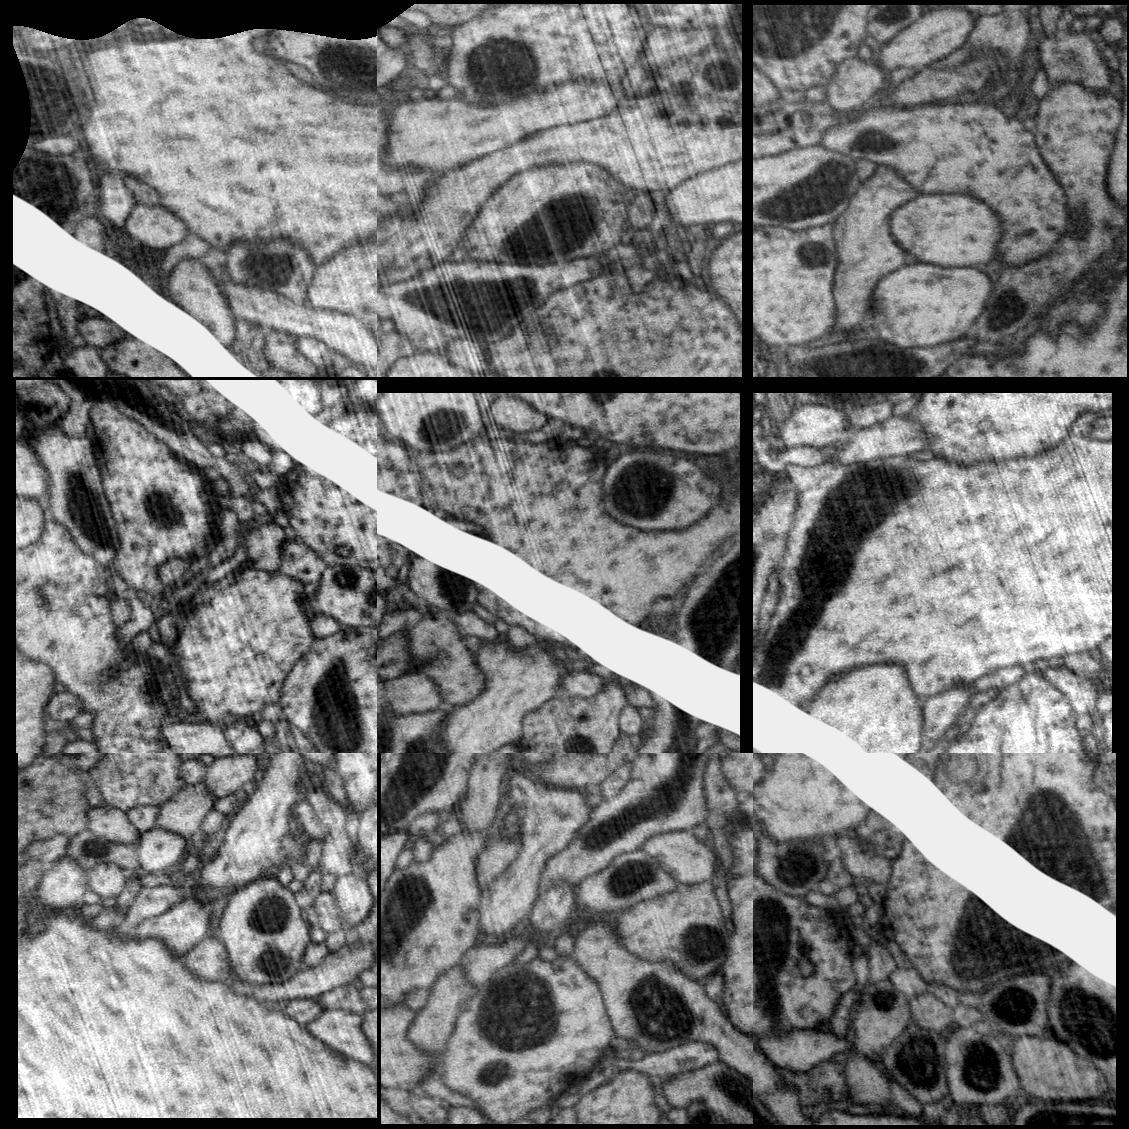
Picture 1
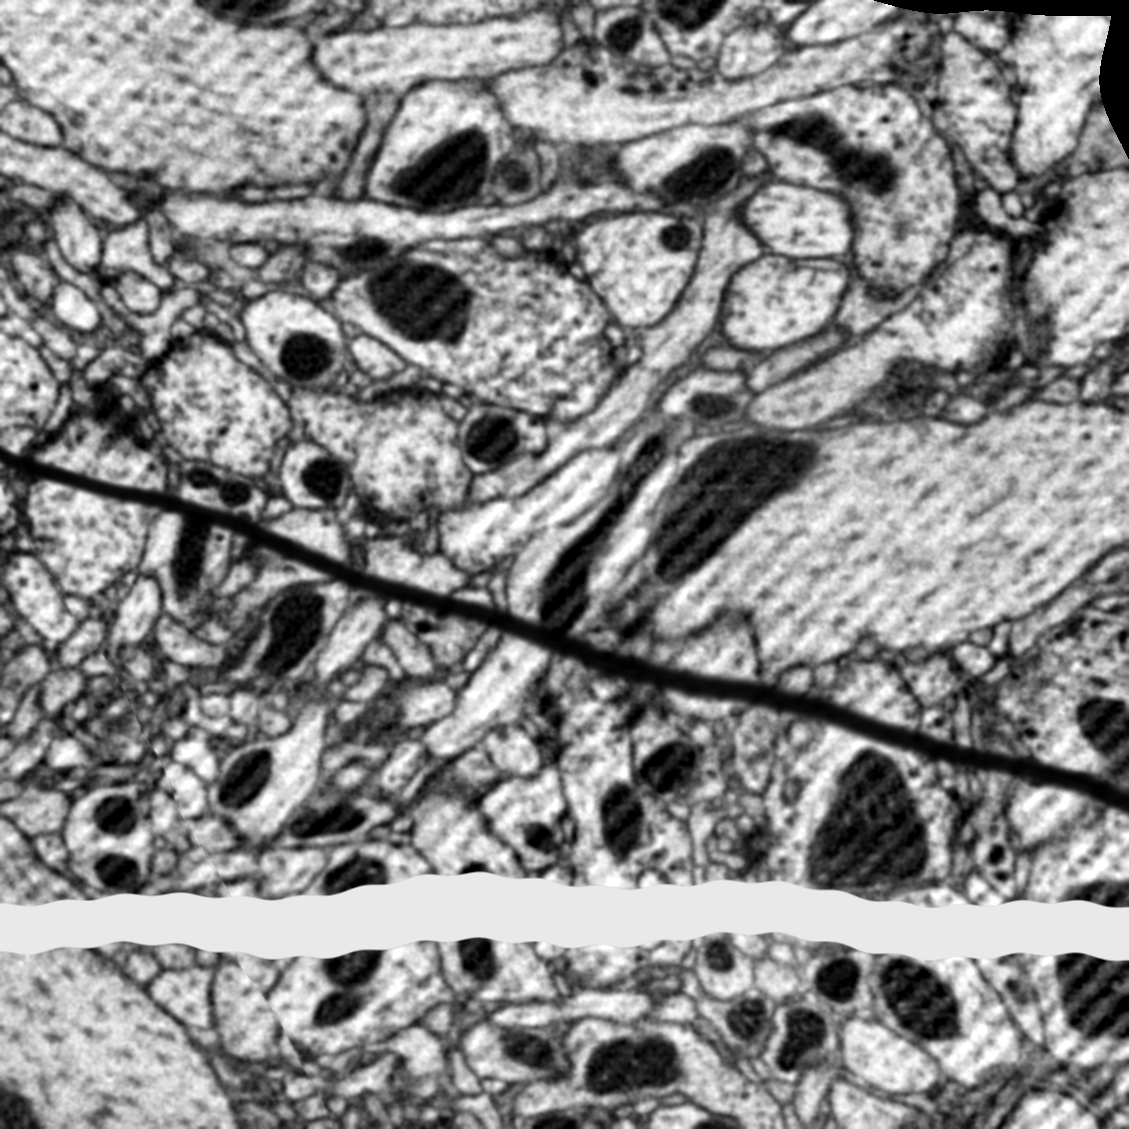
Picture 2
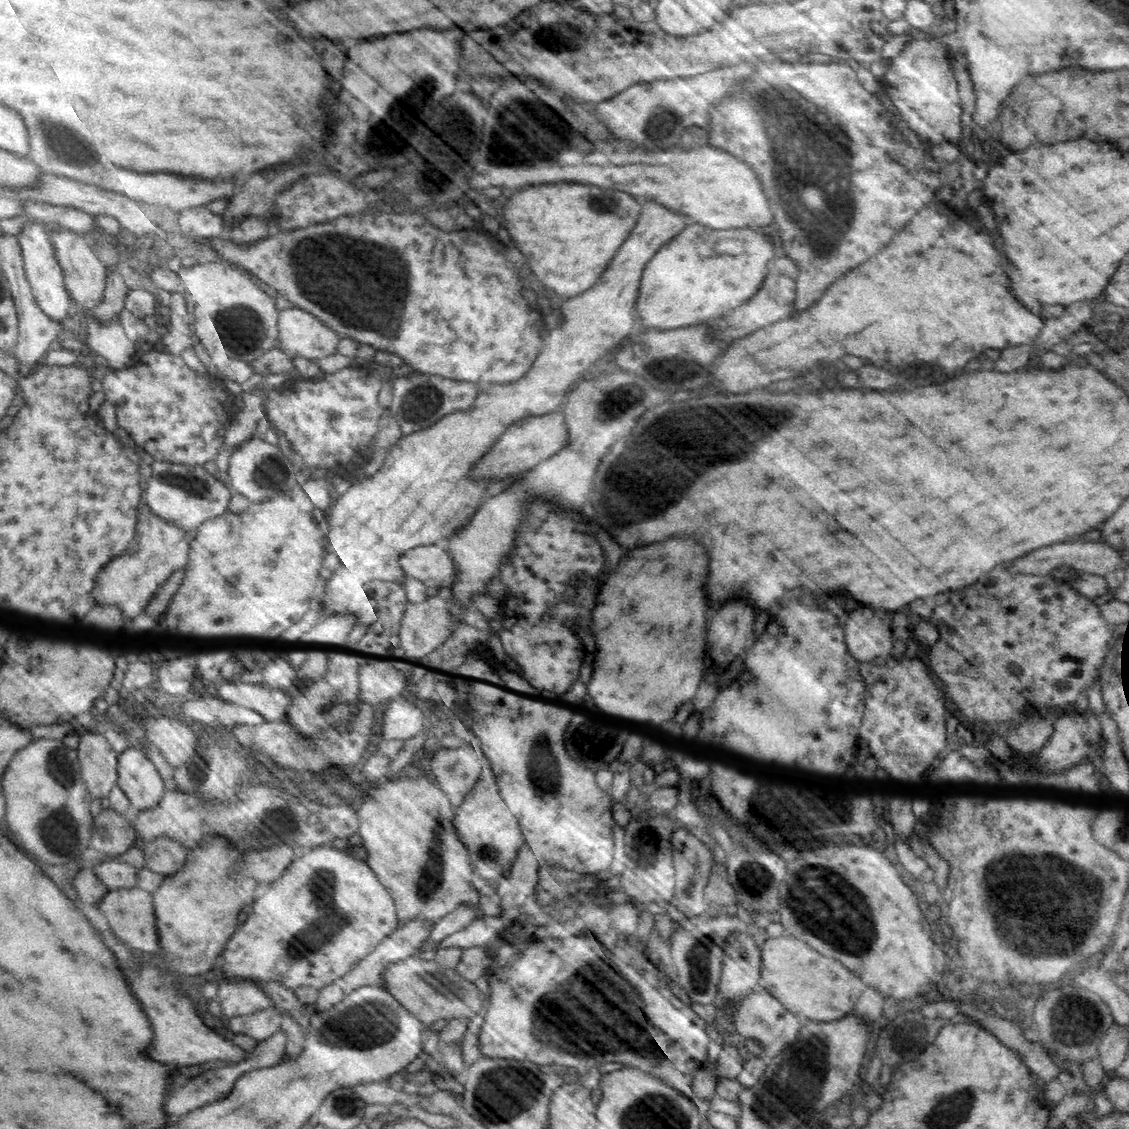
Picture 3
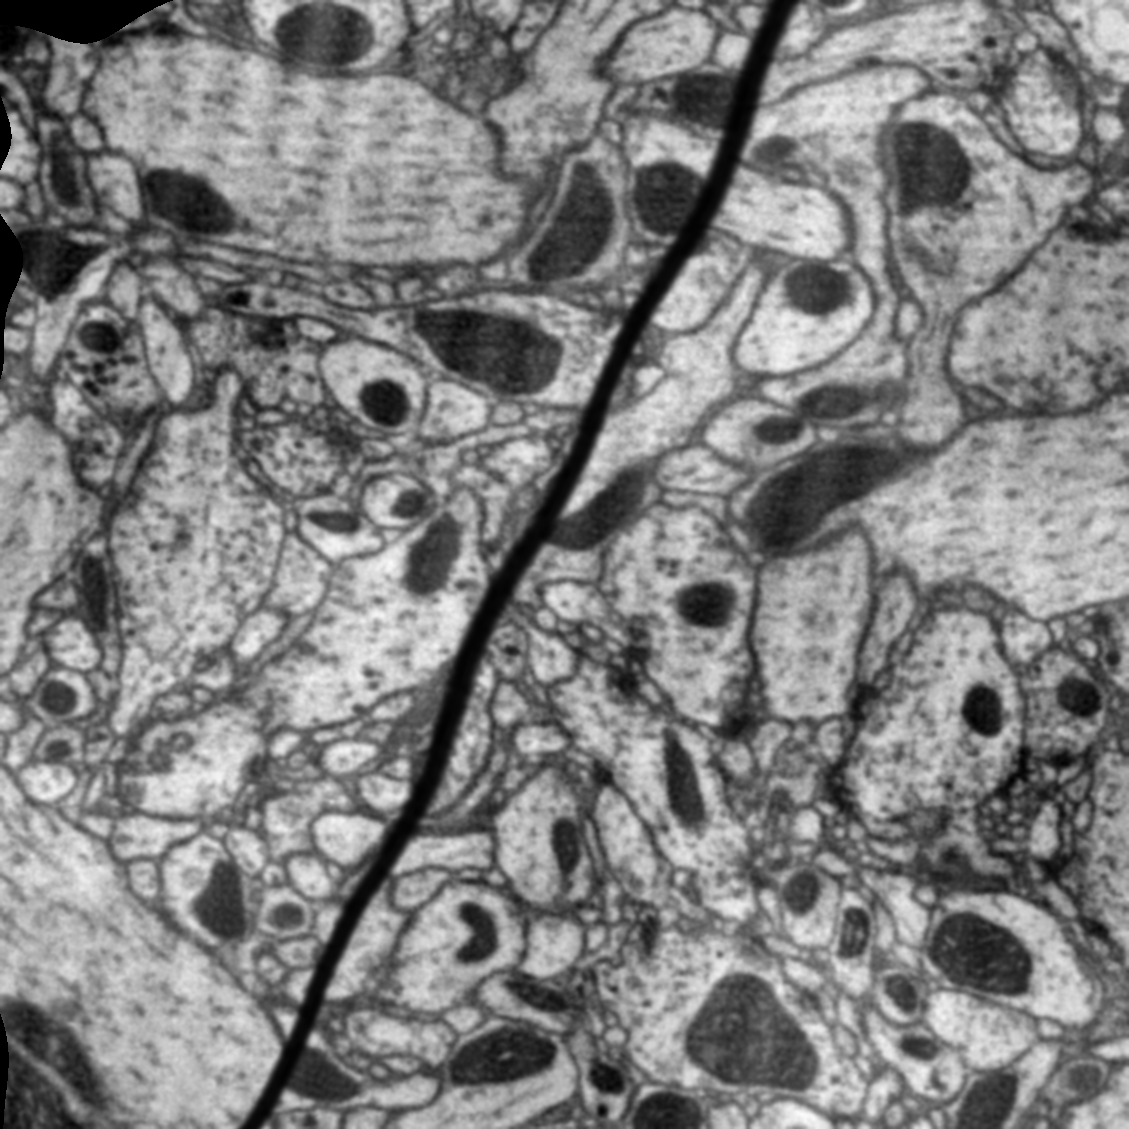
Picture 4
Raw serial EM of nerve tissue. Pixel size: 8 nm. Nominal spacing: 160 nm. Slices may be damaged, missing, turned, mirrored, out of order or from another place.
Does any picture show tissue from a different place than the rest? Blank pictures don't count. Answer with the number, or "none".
none

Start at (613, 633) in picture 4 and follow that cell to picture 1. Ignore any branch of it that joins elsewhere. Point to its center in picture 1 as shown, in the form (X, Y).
(576, 683)

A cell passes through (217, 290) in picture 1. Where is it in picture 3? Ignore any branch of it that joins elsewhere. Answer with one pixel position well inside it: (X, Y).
(42, 269)

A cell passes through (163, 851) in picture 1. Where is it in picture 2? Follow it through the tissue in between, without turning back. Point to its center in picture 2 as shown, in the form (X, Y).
(29, 715)

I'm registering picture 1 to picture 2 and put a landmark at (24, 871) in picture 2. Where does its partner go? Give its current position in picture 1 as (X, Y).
(189, 976)

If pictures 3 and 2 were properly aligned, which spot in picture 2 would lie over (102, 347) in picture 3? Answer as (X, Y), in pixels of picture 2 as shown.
(143, 346)

